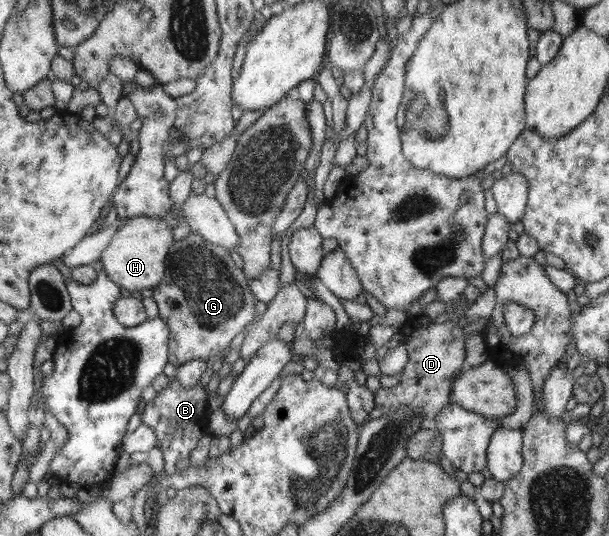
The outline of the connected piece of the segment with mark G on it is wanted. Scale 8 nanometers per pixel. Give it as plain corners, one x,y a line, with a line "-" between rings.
190,233
170,247
163,278
153,291
151,297
158,305
159,317
169,330
168,363
177,367
193,359
206,361
209,356
217,357
236,335
246,332
258,317
255,311
258,299
250,291
249,279
243,270
234,264
224,247
209,243
197,234

